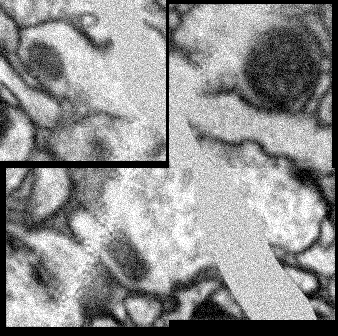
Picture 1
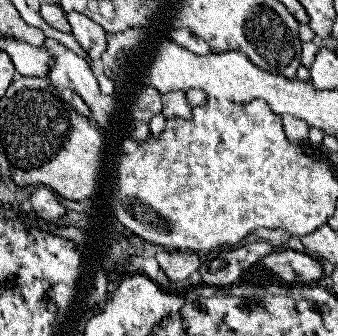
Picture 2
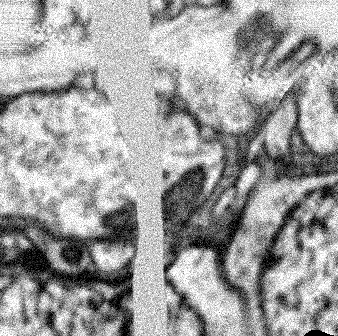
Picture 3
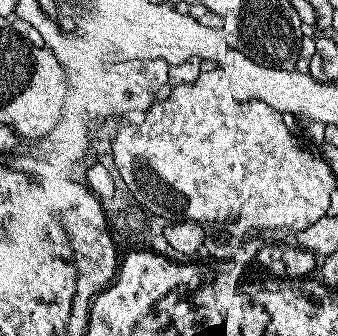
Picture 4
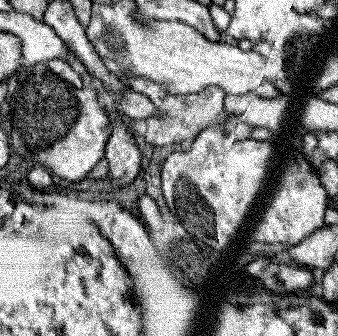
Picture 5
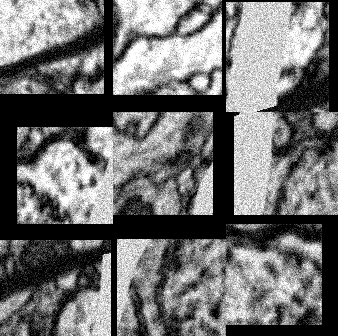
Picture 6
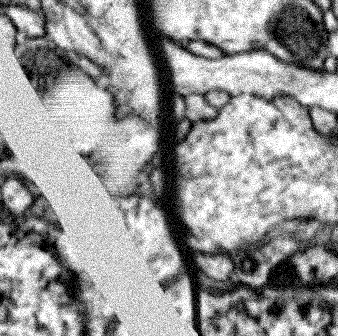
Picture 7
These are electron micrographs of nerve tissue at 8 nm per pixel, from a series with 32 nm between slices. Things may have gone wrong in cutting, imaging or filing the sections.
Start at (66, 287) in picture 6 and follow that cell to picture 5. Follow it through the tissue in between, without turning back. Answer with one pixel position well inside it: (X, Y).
(151, 216)

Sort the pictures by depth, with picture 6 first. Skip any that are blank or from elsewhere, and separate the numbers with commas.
6, 7, 2, 1, 4, 3, 5

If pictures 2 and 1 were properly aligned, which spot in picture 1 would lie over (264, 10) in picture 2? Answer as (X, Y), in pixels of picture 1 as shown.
(283, 40)

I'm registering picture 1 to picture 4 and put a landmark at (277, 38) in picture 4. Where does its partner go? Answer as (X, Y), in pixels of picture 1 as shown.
(294, 72)

